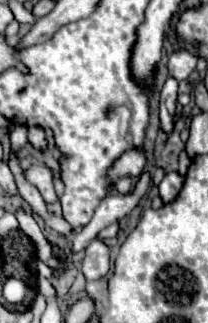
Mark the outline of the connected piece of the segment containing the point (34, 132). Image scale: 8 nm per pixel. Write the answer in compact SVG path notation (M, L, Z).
M39 126L29 128L29 142L33 144L33 148L45 148L45 134Z

